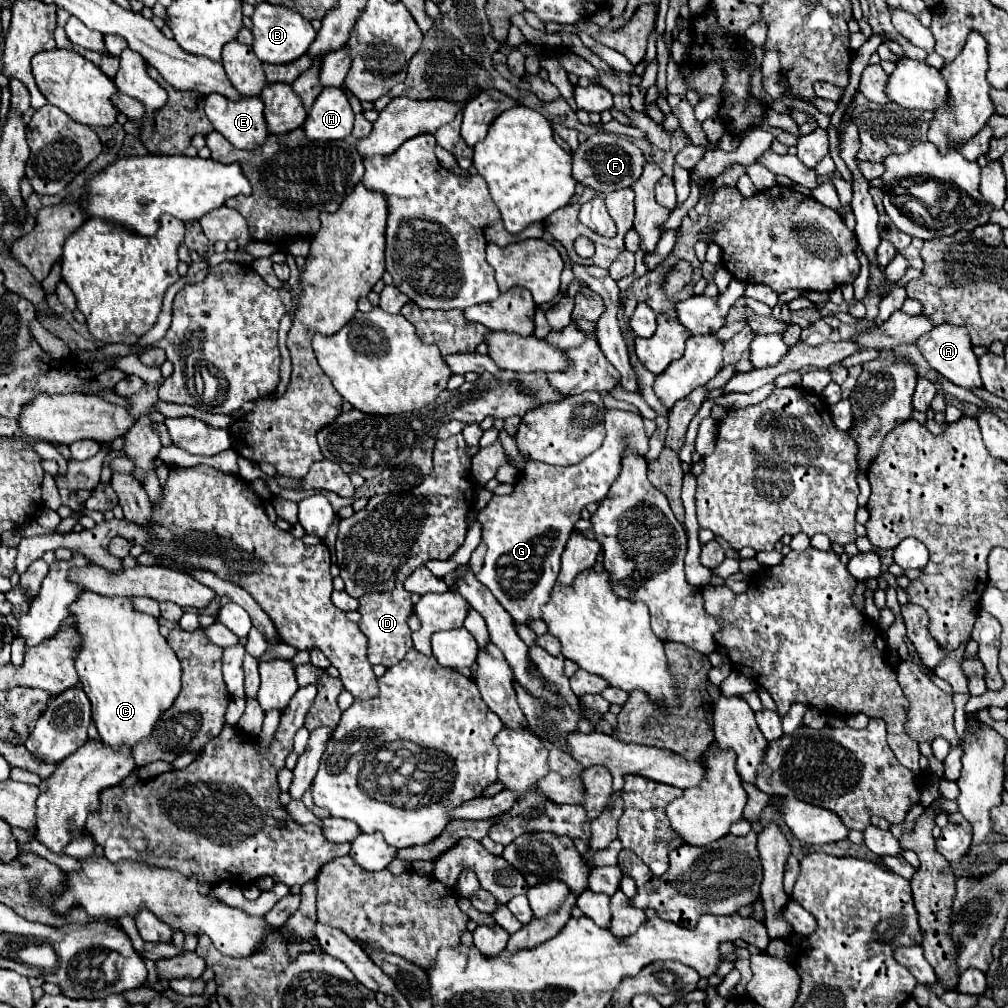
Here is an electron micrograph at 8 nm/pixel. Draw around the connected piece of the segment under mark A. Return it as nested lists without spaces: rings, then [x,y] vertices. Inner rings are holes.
[[[940,324],[934,326],[928,334],[924,334],[922,338],[916,340],[916,348],[922,352],[922,356],[926,358],[926,362],[944,378],[948,378],[952,384],[962,386],[962,388],[974,388],[974,386],[982,386],[980,382],[980,372],[978,372],[978,358],[972,352],[972,344],[968,338],[966,328],[958,328],[952,324]]]

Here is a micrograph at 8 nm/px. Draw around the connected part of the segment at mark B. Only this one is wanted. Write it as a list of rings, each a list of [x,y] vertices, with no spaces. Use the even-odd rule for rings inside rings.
[[[260,2],[252,14],[252,36],[254,36],[254,44],[252,50],[254,54],[268,64],[288,64],[298,60],[300,56],[304,56],[312,44],[312,40],[316,38],[316,30],[312,28],[312,24],[308,20],[304,20],[300,14],[286,10],[284,6],[276,6],[270,2]]]

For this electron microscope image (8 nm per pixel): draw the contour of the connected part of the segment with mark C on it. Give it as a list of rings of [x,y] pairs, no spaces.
[[[92,592],[80,594],[76,606],[72,606],[72,614],[76,616],[76,626],[84,630],[84,650],[80,650],[76,658],[76,670],[80,684],[92,702],[92,720],[98,728],[100,740],[112,750],[120,750],[124,746],[134,748],[142,740],[150,738],[154,724],[176,702],[182,688],[180,662],[166,638],[158,632],[158,620],[134,612],[128,598],[104,598]]]

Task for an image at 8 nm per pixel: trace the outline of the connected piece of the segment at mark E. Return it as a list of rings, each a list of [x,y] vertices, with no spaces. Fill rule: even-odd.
[[[210,94],[204,110],[214,130],[220,132],[234,148],[252,150],[268,136],[264,104],[258,96],[232,102],[220,94]]]

